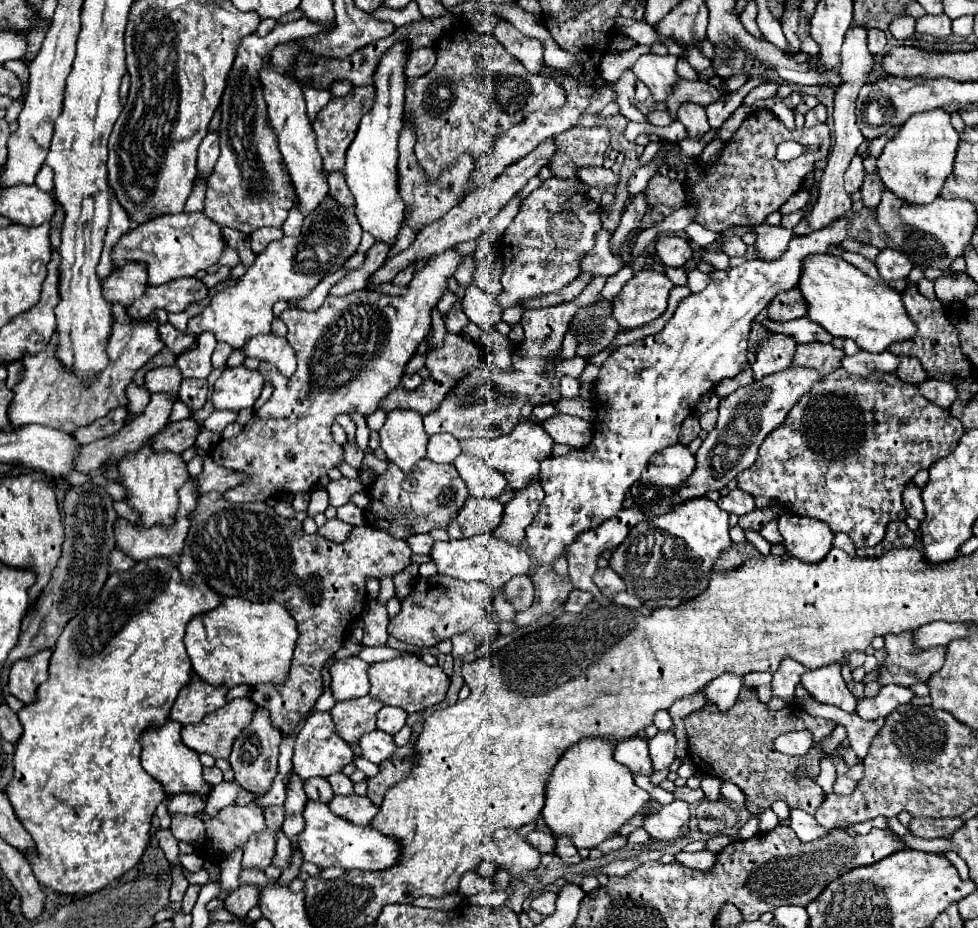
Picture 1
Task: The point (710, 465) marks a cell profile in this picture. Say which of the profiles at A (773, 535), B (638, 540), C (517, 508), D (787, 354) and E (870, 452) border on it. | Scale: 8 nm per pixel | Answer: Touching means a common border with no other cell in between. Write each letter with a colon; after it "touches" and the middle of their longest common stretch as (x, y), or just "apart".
A: apart
B: touches (691, 498)
C: apart
D: touches (772, 373)
E: touches (759, 448)

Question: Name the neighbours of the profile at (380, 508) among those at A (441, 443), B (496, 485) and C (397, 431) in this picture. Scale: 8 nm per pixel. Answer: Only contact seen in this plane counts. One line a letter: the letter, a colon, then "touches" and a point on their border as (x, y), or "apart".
A: touches (438, 463)
B: touches (461, 478)
C: touches (413, 468)

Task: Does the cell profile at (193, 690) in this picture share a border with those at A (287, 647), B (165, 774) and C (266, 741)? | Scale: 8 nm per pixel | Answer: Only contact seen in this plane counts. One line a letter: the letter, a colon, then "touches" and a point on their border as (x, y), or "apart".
A: touches (211, 683)
B: touches (176, 720)
C: apart

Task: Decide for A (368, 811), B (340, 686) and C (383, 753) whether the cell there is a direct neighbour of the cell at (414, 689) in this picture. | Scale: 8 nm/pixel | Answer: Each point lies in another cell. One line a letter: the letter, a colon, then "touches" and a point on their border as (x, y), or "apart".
A: apart
B: touches (368, 679)
C: apart

